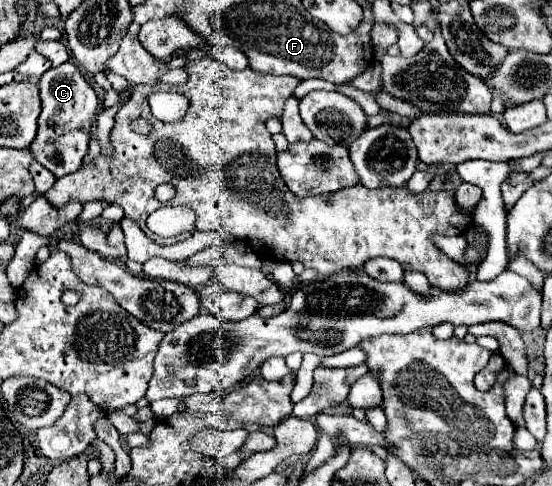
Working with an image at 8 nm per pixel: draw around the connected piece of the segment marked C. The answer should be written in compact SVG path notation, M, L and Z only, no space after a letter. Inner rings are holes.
M40 40L36 44L36 52L44 54L56 68L50 68L48 72L44 72L38 82L40 98L42 98L42 112L38 118L38 134L34 142L30 144L30 152L34 160L40 162L44 168L48 168L56 178L76 172L82 166L82 158L88 152L88 140L92 136L94 118L98 114L96 92L84 80L78 66L67 62L70 56L65 48L60 40L52 40L52 42Z

